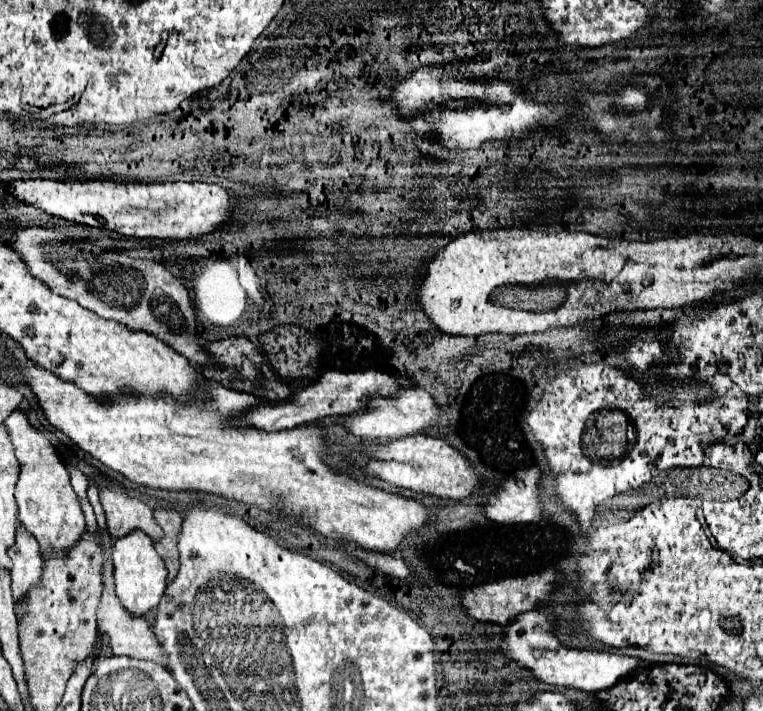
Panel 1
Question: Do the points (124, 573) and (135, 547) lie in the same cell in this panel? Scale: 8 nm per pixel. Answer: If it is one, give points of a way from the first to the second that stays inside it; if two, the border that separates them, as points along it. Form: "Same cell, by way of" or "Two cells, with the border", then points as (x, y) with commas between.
Same cell, by way of (132, 563)

